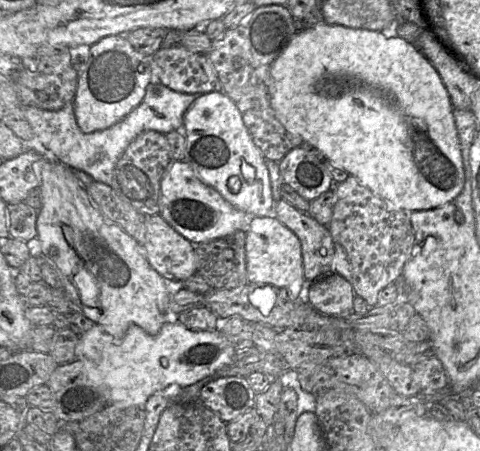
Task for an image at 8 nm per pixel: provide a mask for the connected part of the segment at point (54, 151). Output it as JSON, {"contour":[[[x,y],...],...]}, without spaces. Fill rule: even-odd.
{"contour":[[[150,82],[142,102],[125,118],[107,129],[92,133],[83,133],[78,127],[73,101],[56,111],[32,106],[24,106],[23,111],[34,134],[33,147],[71,169],[84,171],[95,182],[111,185],[115,166],[127,146],[145,131],[164,135],[174,130],[182,131],[184,115],[199,95],[175,92],[161,83]]]}

